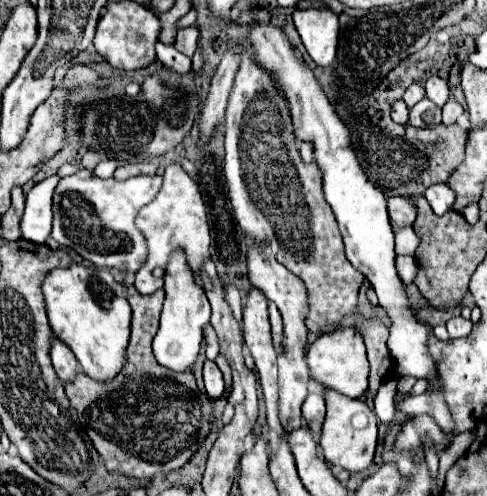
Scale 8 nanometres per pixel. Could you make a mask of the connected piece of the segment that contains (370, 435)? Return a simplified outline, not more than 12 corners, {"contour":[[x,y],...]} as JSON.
{"contour":[[326,392],[328,464],[366,470],[378,446],[370,406]]}

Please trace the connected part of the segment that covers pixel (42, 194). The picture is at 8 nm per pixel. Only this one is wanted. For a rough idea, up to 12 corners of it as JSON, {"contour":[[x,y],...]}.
{"contour":[[58,176],[26,194],[22,236],[44,244],[52,230],[52,194]]}

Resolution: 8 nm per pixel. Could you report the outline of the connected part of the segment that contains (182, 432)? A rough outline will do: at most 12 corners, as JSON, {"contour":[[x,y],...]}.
{"contour":[[126,286],[124,370],[64,390],[108,472],[190,460],[212,402],[152,354],[164,290]]}

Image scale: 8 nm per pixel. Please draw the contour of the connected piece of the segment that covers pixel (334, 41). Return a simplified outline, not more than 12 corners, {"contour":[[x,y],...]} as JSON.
{"contour":[[298,10],[294,26],[318,66],[336,60],[332,10]]}

